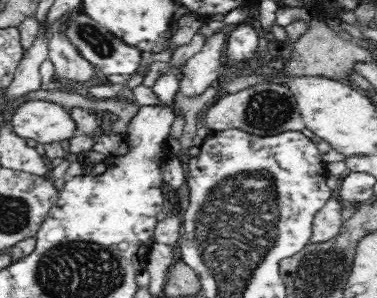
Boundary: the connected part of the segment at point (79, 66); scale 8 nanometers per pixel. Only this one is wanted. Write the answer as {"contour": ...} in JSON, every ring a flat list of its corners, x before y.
{"contour":[[61,25,50,40,49,58,55,66,55,79,65,83,89,82,96,76,95,67,80,55]]}

